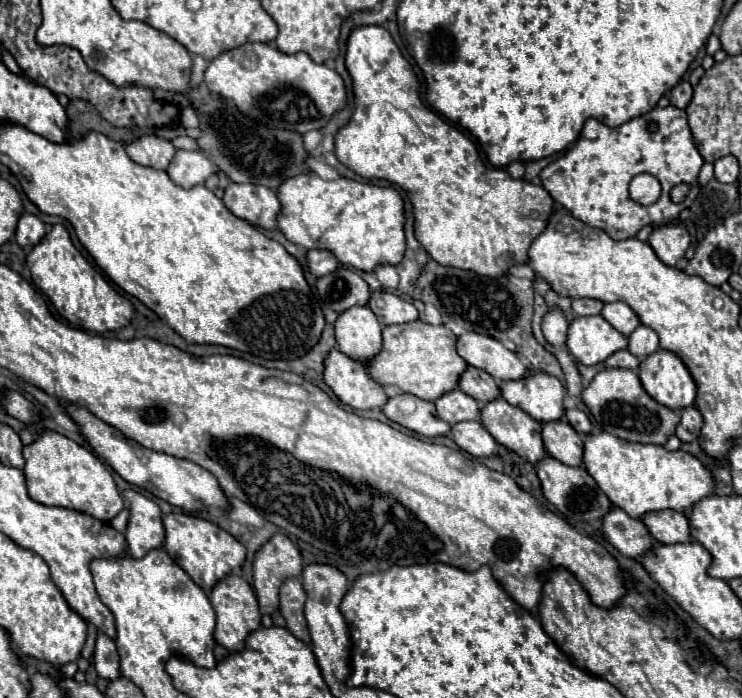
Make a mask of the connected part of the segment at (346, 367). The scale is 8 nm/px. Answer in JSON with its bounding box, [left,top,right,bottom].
[324,349,388,409]

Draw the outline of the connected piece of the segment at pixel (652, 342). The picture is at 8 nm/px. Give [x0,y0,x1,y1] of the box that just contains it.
[628,325,660,359]

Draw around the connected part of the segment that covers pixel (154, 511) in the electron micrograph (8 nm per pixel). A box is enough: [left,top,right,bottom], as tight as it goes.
[122,489,164,559]

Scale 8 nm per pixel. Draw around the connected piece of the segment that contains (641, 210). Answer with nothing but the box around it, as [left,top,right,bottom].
[540,105,704,239]

